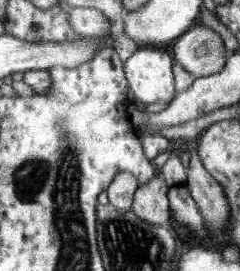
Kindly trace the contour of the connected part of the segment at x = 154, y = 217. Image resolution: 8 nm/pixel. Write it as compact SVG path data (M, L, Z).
M156 175L136 189L130 210L152 225L175 229L169 208L168 191L165 179Z

